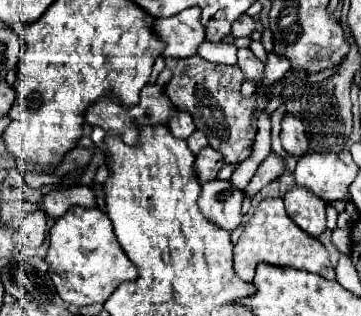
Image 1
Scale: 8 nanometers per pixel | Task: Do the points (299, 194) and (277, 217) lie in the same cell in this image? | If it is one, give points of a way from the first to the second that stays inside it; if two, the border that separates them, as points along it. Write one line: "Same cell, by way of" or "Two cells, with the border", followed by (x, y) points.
Two cells, with the border (283, 199), (286, 213), (291, 217), (291, 220), (296, 225), (299, 225), (300, 229), (306, 231), (306, 233), (318, 238)

